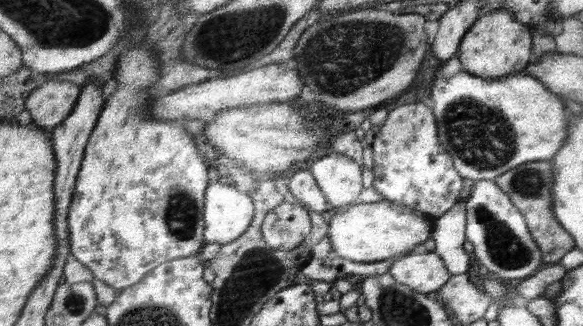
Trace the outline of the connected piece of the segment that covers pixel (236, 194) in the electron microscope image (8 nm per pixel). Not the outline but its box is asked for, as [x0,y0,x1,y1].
[204,182,255,245]

